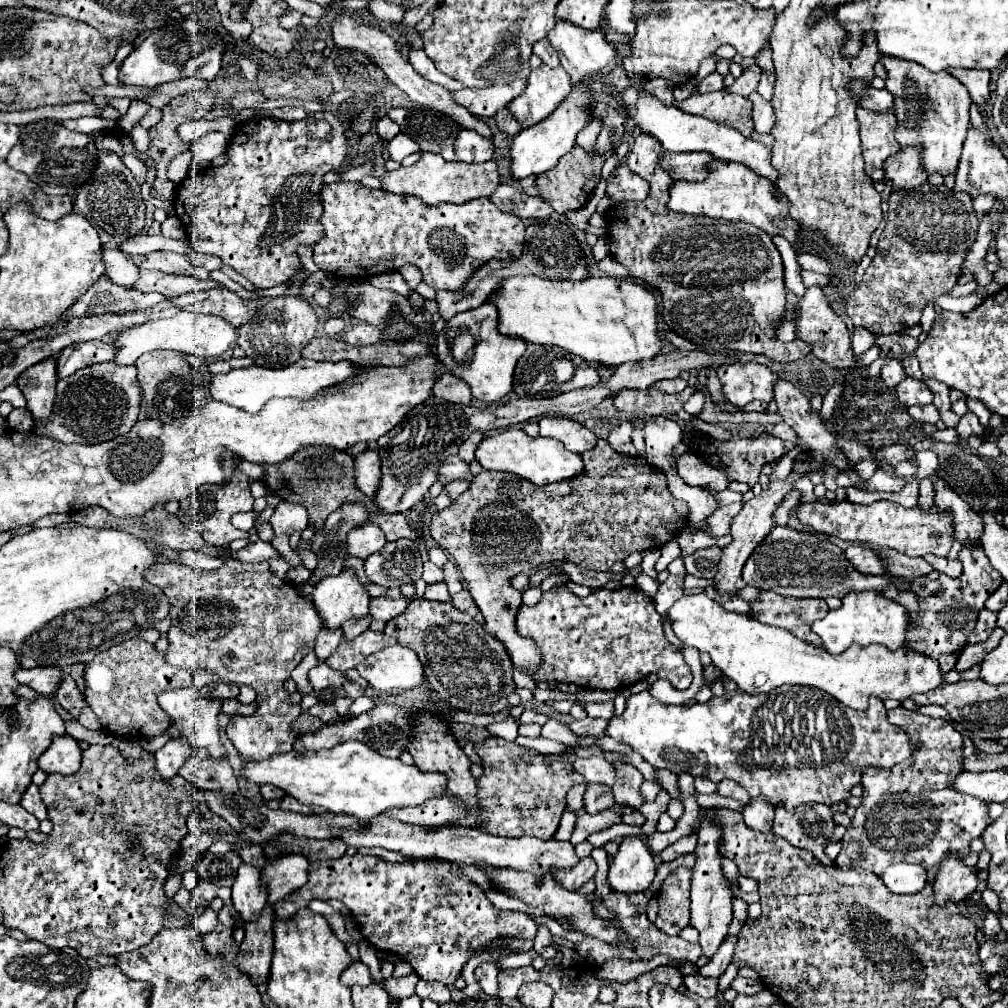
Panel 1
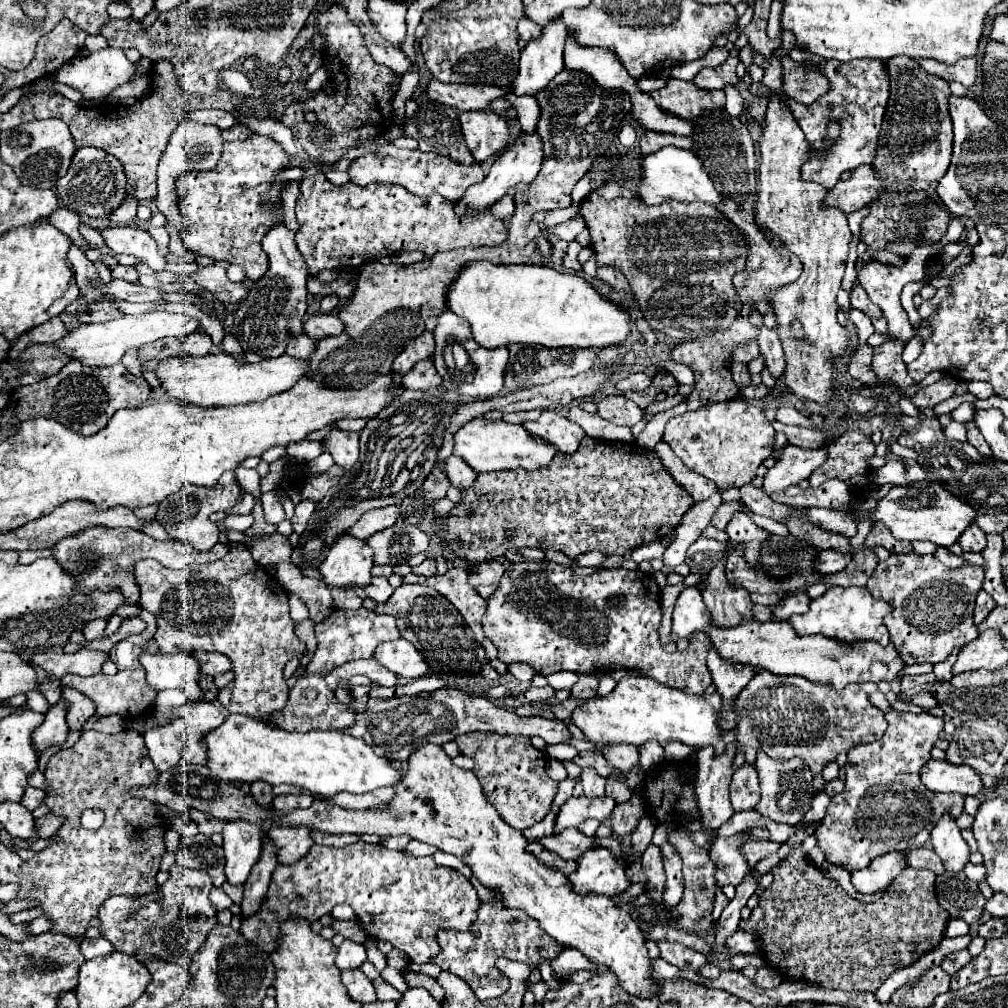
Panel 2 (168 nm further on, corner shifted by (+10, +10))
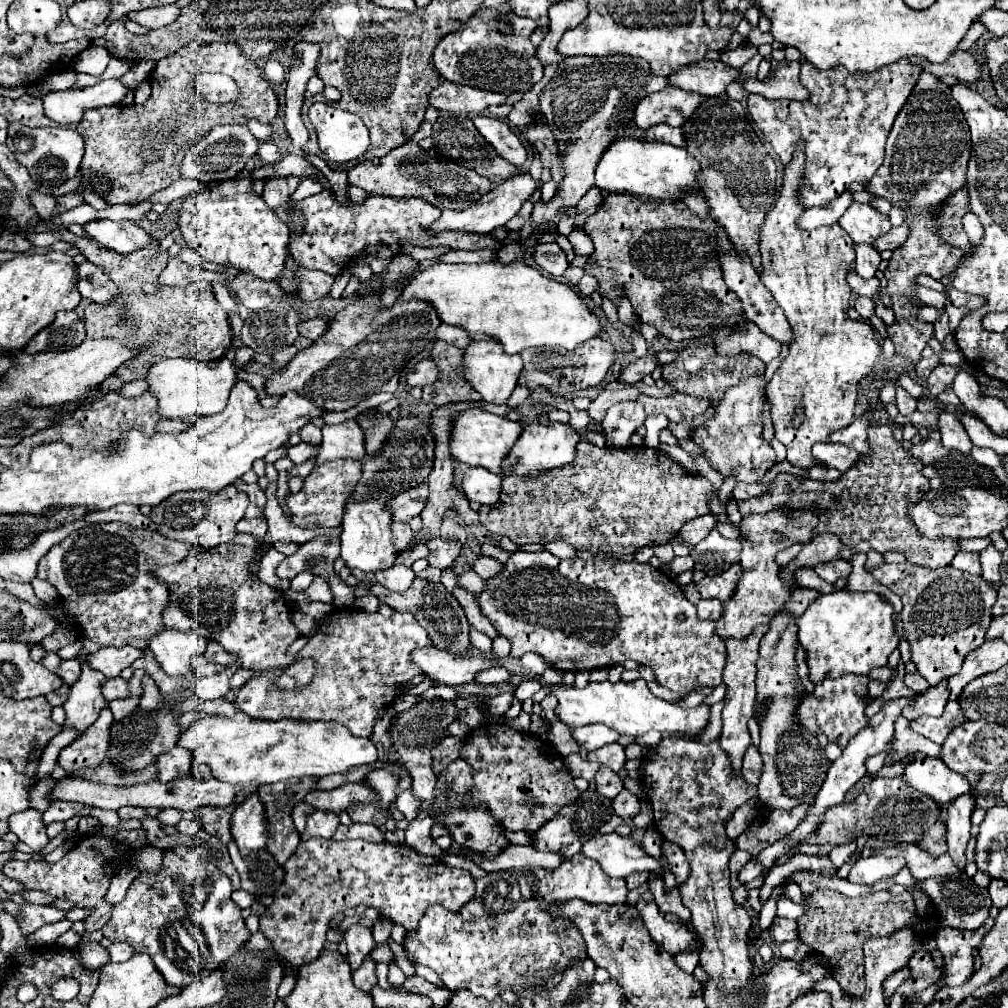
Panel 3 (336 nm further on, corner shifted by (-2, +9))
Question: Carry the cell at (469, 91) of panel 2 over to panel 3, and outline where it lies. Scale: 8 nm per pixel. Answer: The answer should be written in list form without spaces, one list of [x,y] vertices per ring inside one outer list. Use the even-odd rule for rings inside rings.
[[[442,81],[438,89],[432,89],[428,95],[428,103],[438,111],[452,113],[484,113],[490,105],[502,105],[506,95],[474,89],[466,85],[456,85],[450,81]]]

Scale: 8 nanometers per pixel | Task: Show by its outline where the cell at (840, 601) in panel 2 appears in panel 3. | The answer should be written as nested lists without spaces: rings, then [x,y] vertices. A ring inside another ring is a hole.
[[[834,591],[820,595],[808,605],[804,615],[798,617],[798,629],[798,641],[806,651],[808,677],[814,685],[822,683],[826,677],[838,679],[848,673],[868,677],[874,667],[884,667],[890,653],[898,647],[892,605],[884,603],[872,591]]]

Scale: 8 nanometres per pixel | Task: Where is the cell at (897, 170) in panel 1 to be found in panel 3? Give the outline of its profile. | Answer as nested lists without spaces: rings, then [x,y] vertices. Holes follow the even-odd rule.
[[[846,191],[846,195],[840,195],[838,199],[834,199],[834,203],[810,207],[804,211],[802,219],[798,219],[798,227],[802,227],[804,231],[810,231],[822,225],[834,225],[844,215],[844,211],[850,207],[850,203],[852,203],[852,193]]]

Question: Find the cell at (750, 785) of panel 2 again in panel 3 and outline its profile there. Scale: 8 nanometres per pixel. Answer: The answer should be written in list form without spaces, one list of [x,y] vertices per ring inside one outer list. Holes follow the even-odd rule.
[[[750,745],[750,751],[746,751],[746,759],[742,761],[742,777],[752,783],[758,785],[758,779],[762,775],[762,759],[760,753],[754,745]]]

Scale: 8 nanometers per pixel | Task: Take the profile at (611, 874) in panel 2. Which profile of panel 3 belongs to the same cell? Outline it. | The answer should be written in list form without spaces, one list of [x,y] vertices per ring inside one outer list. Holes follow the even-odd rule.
[[[582,853],[562,861],[554,871],[538,867],[534,871],[492,871],[482,879],[474,879],[474,885],[474,899],[462,911],[430,907],[420,919],[418,931],[406,933],[402,947],[410,963],[434,969],[450,991],[468,989],[488,1001],[504,989],[520,995],[528,981],[548,979],[586,959],[586,945],[578,927],[570,919],[552,917],[548,907],[540,907],[540,901],[552,905],[584,899],[594,905],[614,905],[624,903],[628,895],[624,879],[606,875],[594,859],[586,859]],[[524,891],[528,891],[528,899],[524,899]]]

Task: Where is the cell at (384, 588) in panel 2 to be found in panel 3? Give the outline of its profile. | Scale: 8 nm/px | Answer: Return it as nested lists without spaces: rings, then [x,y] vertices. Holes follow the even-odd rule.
[[[394,565],[394,567],[388,567],[386,571],[378,571],[376,573],[376,581],[382,583],[388,591],[406,591],[410,587],[410,583],[414,581],[416,573],[412,571],[412,567],[406,567],[406,565]]]

